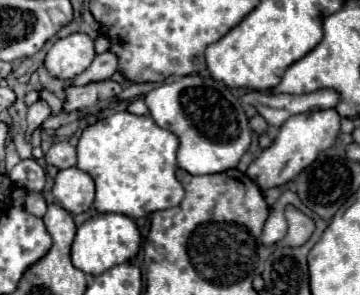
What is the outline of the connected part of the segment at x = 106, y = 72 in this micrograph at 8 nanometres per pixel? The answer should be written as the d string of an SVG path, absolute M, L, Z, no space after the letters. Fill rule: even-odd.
M104 52L104 54L98 54L98 56L94 58L94 62L90 64L90 68L84 70L84 72L74 80L74 84L82 86L82 84L88 84L88 82L108 80L108 78L112 78L116 72L118 72L118 56L116 56L114 52Z

